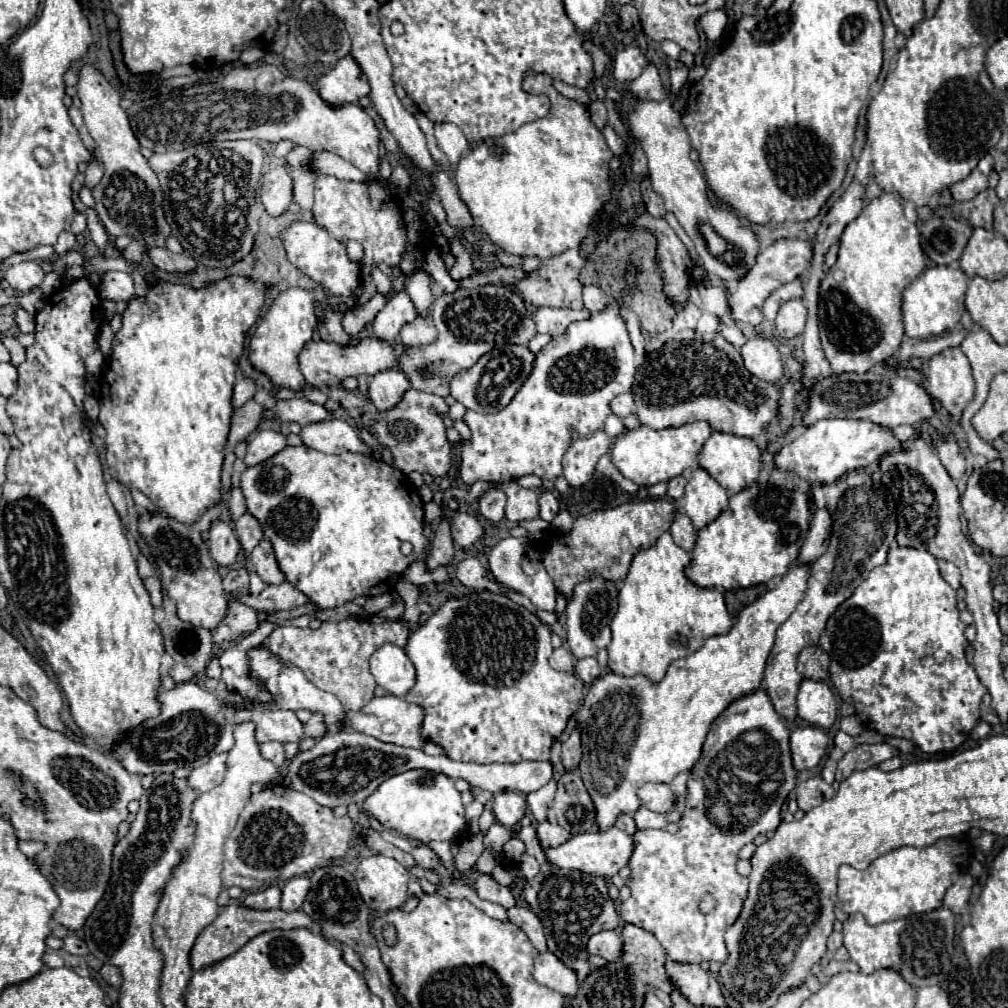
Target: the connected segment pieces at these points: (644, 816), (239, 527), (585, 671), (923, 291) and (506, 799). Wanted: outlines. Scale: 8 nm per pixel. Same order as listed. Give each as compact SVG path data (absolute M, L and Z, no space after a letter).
M644 808L636 810L634 820L636 820L638 830L642 830L642 828L666 828L668 826L668 814L656 814L656 812L650 812Z
M248 512L238 518L236 522L236 534L238 534L238 540L242 544L242 548L246 552L252 552L258 542L262 540L262 530L260 530L260 522L256 522L256 518L252 518Z
M582 658L576 662L576 676L586 682L586 684L592 684L598 676L600 676L600 666L598 666L598 660L596 658Z
M934 266L922 272L904 292L902 292L902 322L904 334L908 338L924 340L938 336L946 330L954 330L964 312L964 294L968 278L958 266Z
M500 792L492 800L494 816L504 826L516 826L526 814L526 796L522 792Z

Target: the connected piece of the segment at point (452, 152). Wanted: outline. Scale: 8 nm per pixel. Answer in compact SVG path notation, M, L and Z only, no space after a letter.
M436 124L436 140L442 152L450 158L452 166L456 168L456 162L462 158L462 154L468 148L468 140L464 138L462 130L454 124Z

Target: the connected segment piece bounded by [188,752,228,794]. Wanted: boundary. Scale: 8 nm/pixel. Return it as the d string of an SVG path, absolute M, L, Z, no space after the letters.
M226 752L216 754L216 756L210 758L210 762L192 770L192 774L188 776L188 784L200 794L218 786L224 780L224 774L226 774L226 768L228 768L226 766L226 756L228 756Z

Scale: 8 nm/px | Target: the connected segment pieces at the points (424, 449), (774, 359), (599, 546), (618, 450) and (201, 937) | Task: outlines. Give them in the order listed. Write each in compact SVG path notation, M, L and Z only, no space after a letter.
M408 388L394 408L386 412L368 410L364 414L364 426L370 430L372 436L378 438L382 446L390 450L394 466L398 470L402 470L404 474L426 472L434 478L442 478L450 468L450 444L446 440L446 426L442 422L442 414L446 412L448 404L444 402L444 398Z
M754 336L740 348L740 354L750 374L770 384L778 384L782 380L784 374L782 354L776 350L776 346L770 340Z
M666 498L646 500L646 502L628 502L608 510L596 510L586 516L576 518L572 532L552 534L542 550L542 564L550 578L554 580L556 590L570 598L576 584L590 580L596 572L614 584L620 584L626 574L634 554L642 548L648 548L666 532L676 514L674 502Z
M690 422L680 428L664 428L664 430L652 430L648 426L640 426L616 438L612 446L612 462L622 472L624 478L632 480L638 486L668 482L670 478L684 474L686 468L696 466L698 454L710 434L712 428L708 422Z
M230 904L230 906L224 906L220 910L218 918L198 934L198 938L190 950L190 966L196 972L204 966L210 966L218 960L224 960L230 954L238 952L254 936L268 932L268 930L276 930L276 928L282 928L282 930L308 928L310 932L320 934L320 926L316 926L316 922L312 922L312 918L308 918L302 910L296 910L292 914L284 914L284 910L280 910L280 908L276 908L276 910L252 910L252 908L242 906L242 904Z

